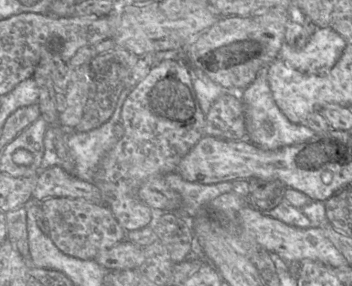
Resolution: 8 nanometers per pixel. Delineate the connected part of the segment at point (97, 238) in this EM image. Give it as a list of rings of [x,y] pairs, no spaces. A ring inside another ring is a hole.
[[[54,197],[40,202],[40,207],[49,225],[49,237],[68,256],[91,260],[101,251],[126,239],[127,232],[104,204],[94,204],[81,198]]]

